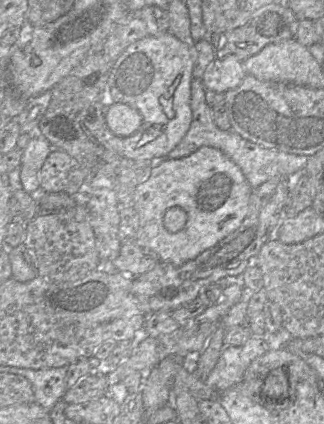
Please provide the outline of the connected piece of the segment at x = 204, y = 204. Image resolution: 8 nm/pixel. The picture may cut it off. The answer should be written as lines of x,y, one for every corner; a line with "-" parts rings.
205,146
186,157
152,160
155,165
149,177
138,185
134,194
133,207
140,224
134,244
153,251
161,262
181,266
195,259
234,232
247,217
253,189
238,165
220,150

